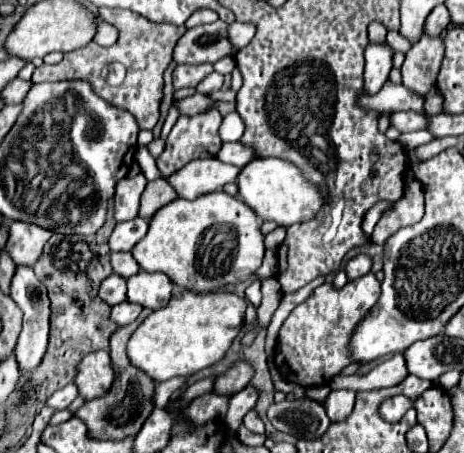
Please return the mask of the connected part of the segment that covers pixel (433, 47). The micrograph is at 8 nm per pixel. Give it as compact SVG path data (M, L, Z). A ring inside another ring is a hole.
M423 35L417 43L413 43L413 47L405 55L401 67L403 85L413 93L425 95L435 87L441 61L443 61L441 37Z

